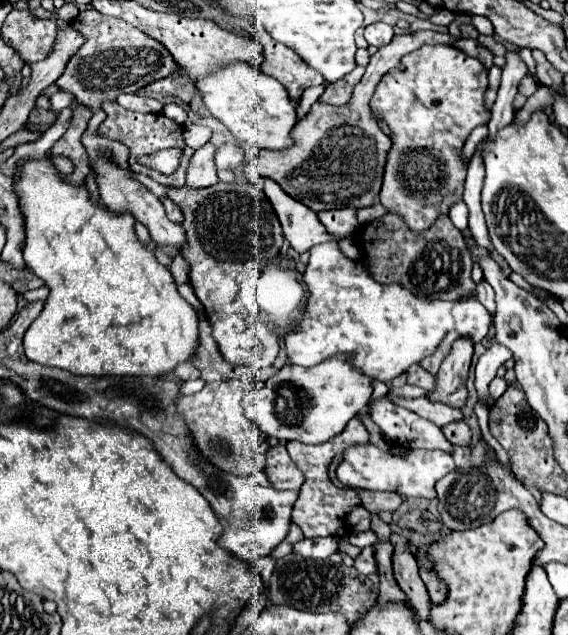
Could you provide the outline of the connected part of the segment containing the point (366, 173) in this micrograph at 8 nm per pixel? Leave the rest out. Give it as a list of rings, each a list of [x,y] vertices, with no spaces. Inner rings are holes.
[[[417,30],[413,34],[397,34],[391,44],[379,48],[361,82],[355,86],[349,104],[345,106],[329,106],[329,104],[313,104],[309,114],[293,126],[293,146],[283,152],[261,150],[251,162],[243,166],[245,176],[255,182],[257,178],[273,178],[281,184],[289,196],[303,202],[313,212],[335,210],[335,208],[367,208],[379,202],[379,190],[383,180],[385,156],[389,152],[389,136],[379,128],[379,124],[369,114],[369,100],[385,72],[395,68],[399,60],[423,44],[453,44],[455,36],[449,32],[433,32],[433,30]]]

